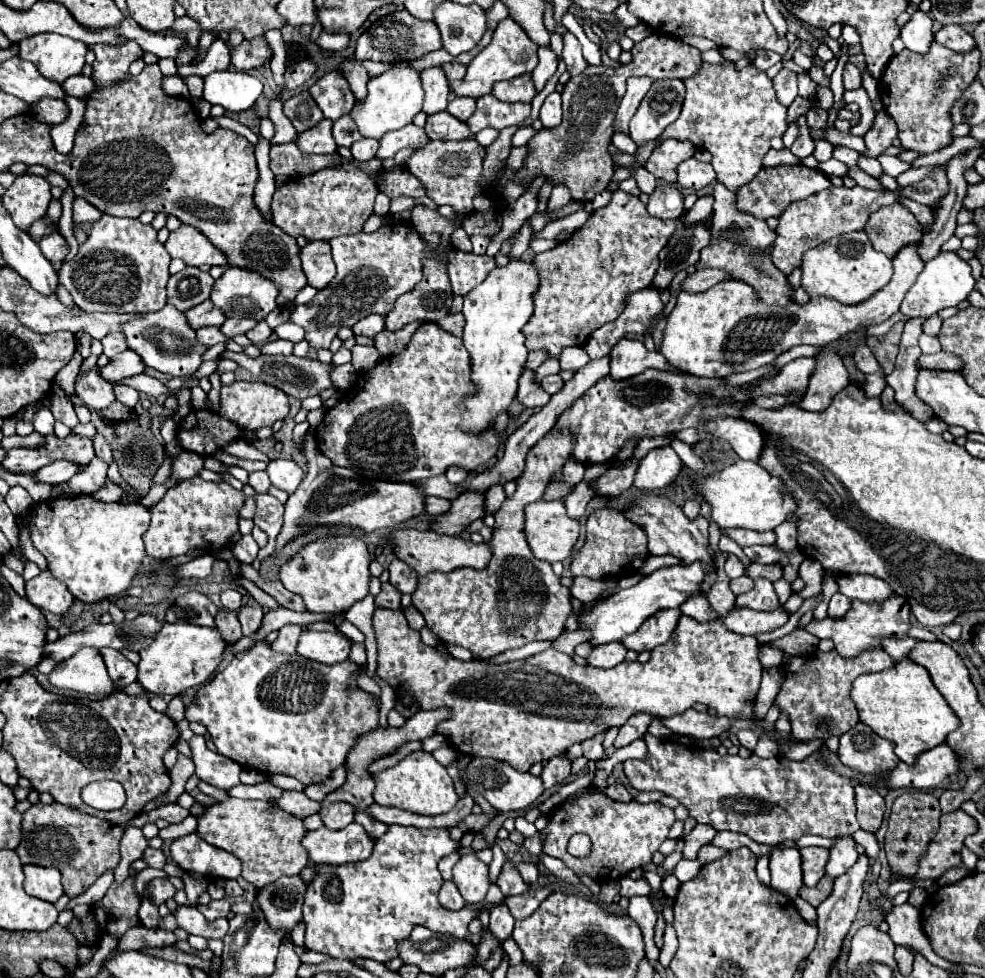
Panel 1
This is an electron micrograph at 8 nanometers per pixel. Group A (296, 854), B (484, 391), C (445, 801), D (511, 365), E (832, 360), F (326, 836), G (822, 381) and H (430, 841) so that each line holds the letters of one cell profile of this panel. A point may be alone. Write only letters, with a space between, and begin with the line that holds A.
A
B D
C
E G
F
H

